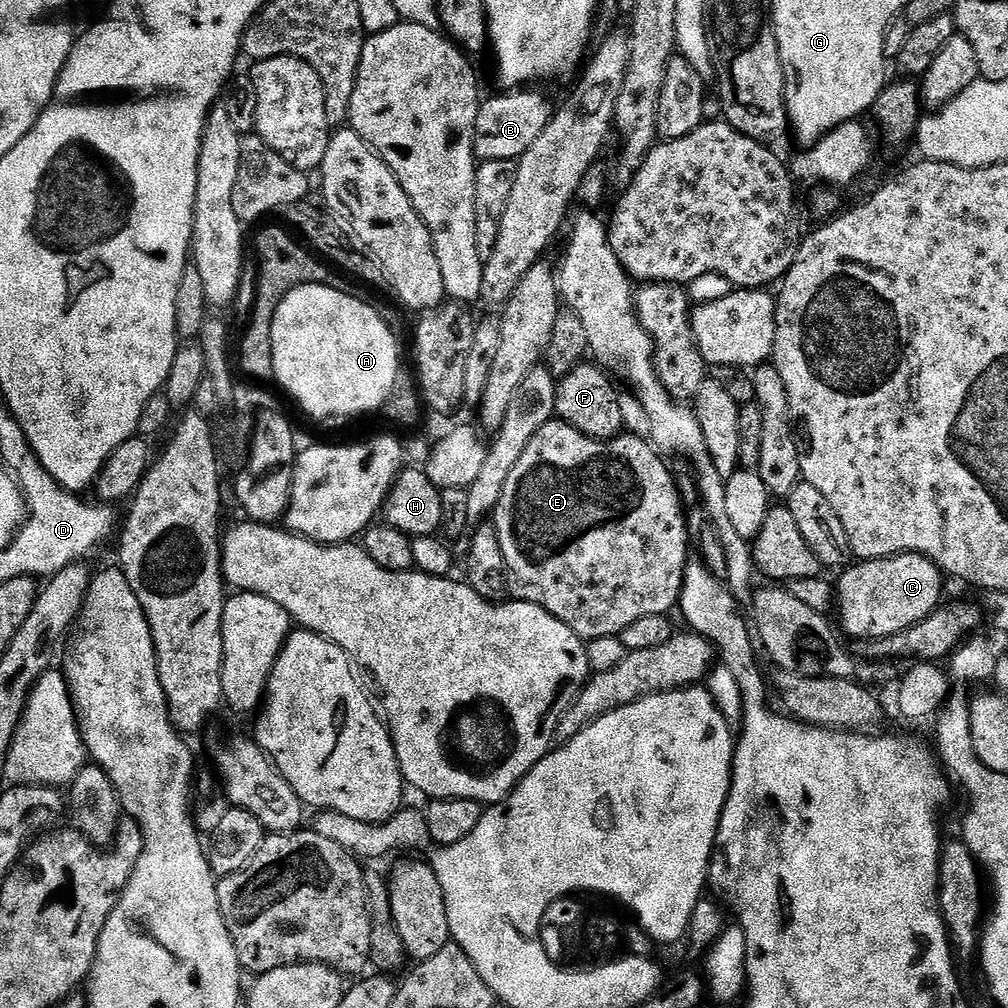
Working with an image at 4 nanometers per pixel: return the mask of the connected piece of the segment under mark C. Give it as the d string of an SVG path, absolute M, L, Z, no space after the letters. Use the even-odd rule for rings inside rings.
M899 552L897 556L884 556L880 560L861 560L845 567L840 574L840 581L834 584L834 608L840 611L843 635L852 636L853 641L898 634L925 620L942 604L940 595L944 592L945 573L930 558L916 552Z

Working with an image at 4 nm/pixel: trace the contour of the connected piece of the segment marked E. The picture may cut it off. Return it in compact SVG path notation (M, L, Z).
M553 418L530 438L529 444L522 451L522 456L515 462L510 474L506 475L501 497L496 504L494 511L496 541L504 559L507 591L515 599L542 606L542 610L546 610L554 618L570 626L570 630L574 630L574 634L578 634L585 642L594 638L619 636L623 628L630 626L630 622L638 622L638 618L646 618L646 614L668 616L671 608L673 611L677 607L680 589L683 587L684 569L689 559L688 548L690 552L690 537L685 511L680 510L682 496L678 491L677 481L675 479L672 481L671 474L664 469L663 462L659 460L661 457L657 449L647 439L644 440L627 434L621 434L607 442L594 440L584 436L577 428L572 428L563 420Z

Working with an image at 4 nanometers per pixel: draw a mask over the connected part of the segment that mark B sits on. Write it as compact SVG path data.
M524 86L519 90L509 91L504 96L492 96L483 101L478 110L478 118L474 126L472 151L475 152L477 161L482 160L510 160L519 161L530 146L534 146L534 138L546 130L548 121L554 111L553 105L548 105L548 100L532 86Z

